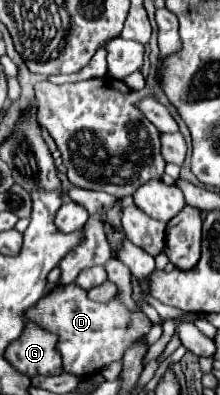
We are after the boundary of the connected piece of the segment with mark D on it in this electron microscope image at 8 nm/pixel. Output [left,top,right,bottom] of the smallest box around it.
[26,284,152,378]

